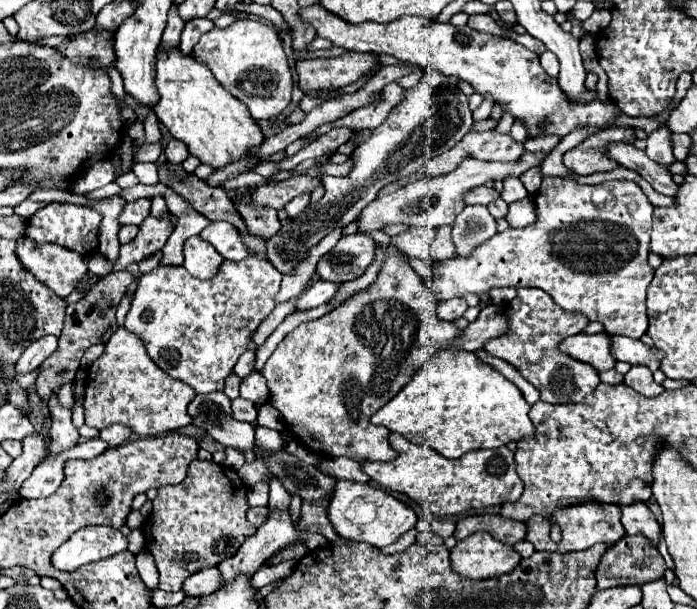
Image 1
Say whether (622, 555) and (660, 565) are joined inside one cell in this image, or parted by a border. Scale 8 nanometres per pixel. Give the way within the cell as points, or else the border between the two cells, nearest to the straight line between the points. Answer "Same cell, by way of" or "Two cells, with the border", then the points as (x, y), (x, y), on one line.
Same cell, by way of (630, 571), (645, 575), (659, 568)

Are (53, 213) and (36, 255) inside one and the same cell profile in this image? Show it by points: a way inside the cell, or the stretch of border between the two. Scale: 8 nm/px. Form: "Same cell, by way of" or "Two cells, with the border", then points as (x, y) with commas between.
Two cells, with the border (25, 235), (36, 242), (37, 245), (57, 244), (62, 248), (73, 250), (75, 253), (86, 255), (89, 258)

